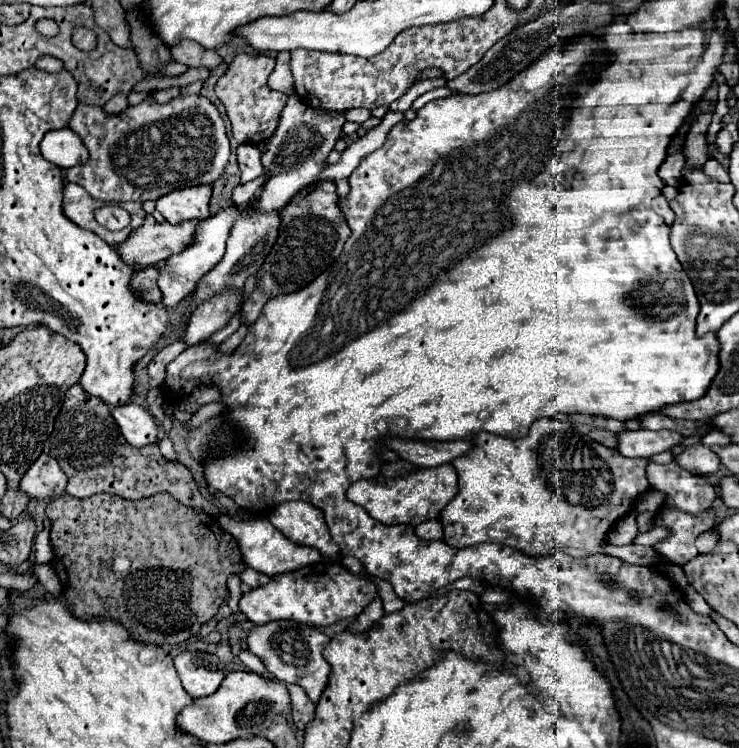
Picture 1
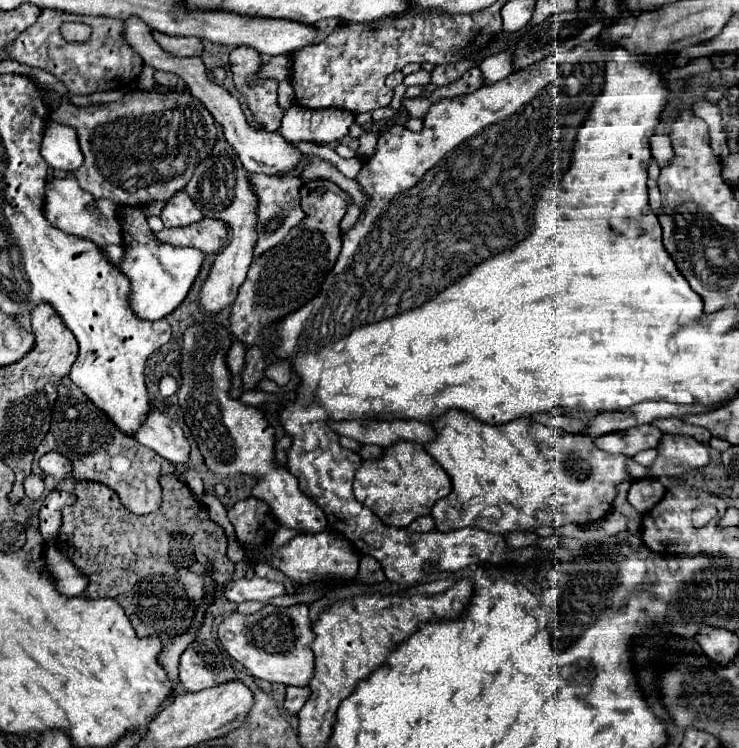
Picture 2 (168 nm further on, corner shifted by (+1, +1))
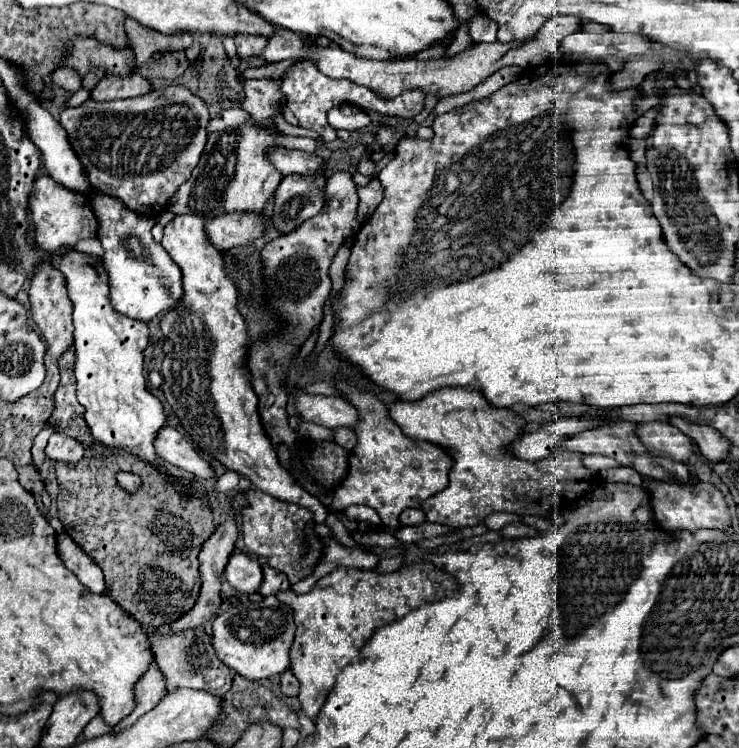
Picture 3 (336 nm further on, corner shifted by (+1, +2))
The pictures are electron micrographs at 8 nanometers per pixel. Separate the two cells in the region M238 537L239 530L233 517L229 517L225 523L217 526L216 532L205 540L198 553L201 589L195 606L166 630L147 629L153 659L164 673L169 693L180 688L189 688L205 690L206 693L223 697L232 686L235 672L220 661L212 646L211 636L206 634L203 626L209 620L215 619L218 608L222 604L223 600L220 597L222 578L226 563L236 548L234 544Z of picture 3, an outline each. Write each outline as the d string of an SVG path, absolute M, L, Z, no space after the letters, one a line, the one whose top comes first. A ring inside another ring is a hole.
M229 517L225 523L220 523L217 526L216 532L214 532L212 536L209 536L209 538L205 540L197 557L199 561L199 573L201 576L201 589L195 602L195 606L192 607L192 610L184 614L183 617L180 617L176 622L173 622L173 624L166 629L168 632L179 633L186 630L200 629L204 624L206 624L206 622L215 619L218 608L220 608L220 604L222 604L223 601L220 597L220 590L224 570L226 569L226 563L228 562L232 551L236 548L234 544L238 537L239 530L235 523L235 519Z
M204 627L171 633L167 630L147 629L153 659L164 673L167 690L189 688L205 690L206 693L223 697L232 686L235 672L228 669L224 662L216 655L212 646L211 636L206 634Z

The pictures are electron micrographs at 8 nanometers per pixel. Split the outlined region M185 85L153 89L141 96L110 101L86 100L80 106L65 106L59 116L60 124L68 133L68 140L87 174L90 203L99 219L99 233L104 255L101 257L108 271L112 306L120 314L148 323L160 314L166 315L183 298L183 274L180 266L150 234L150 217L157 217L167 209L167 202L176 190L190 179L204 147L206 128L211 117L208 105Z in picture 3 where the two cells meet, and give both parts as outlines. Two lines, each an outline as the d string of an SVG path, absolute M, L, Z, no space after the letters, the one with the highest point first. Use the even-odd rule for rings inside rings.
M185 85L153 89L141 96L110 101L86 100L80 106L65 106L59 116L60 124L68 133L68 140L87 174L90 192L102 192L123 202L127 208L157 217L167 209L167 202L176 190L190 179L204 147L207 144L206 128L211 117L208 105Z
M90 192L90 203L92 211L95 211L96 219L99 219L99 233L104 255L101 257L106 271L108 271L110 298L112 306L120 314L148 323L160 314L166 315L172 308L176 307L183 298L183 274L180 266L173 262L171 256L162 247L162 243L156 242L150 234L150 217L140 214L138 211L127 208L122 201L102 192Z

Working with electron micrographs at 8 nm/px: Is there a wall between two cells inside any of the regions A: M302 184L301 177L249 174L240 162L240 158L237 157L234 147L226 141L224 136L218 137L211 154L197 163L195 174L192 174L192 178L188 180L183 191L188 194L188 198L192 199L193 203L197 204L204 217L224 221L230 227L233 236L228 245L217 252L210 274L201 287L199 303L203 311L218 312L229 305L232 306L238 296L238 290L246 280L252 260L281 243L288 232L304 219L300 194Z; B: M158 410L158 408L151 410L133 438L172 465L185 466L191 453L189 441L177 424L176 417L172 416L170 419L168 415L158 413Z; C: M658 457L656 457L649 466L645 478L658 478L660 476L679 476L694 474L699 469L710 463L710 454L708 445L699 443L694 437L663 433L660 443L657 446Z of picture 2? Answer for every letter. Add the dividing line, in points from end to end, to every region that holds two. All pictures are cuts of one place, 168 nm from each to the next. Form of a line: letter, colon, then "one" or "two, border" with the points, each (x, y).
A: two, border (249, 174), (248, 181), (256, 198), (256, 241), (253, 248), (253, 255), (255, 257)
B: one
C: one

